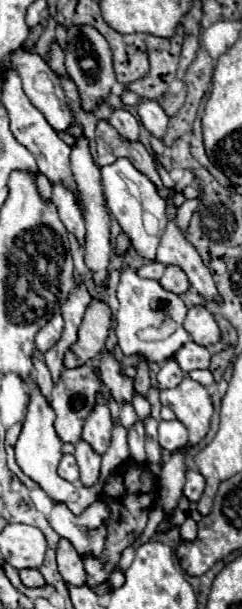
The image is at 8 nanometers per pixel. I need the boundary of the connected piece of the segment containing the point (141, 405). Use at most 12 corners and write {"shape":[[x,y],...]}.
{"shape":[[143,396],[133,398],[133,408],[139,422],[151,416],[149,402]]}

